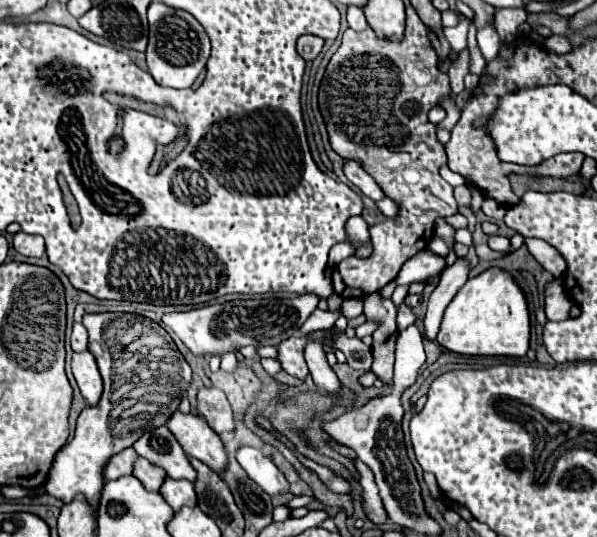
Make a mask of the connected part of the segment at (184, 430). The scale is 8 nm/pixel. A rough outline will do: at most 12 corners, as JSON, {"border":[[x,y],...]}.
{"border":[[177,410],[167,428],[187,456],[227,468],[221,438],[201,416]]}

